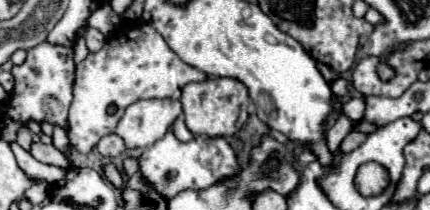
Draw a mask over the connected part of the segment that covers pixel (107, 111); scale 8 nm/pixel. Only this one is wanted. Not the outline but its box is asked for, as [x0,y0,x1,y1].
[70,25,208,153]

